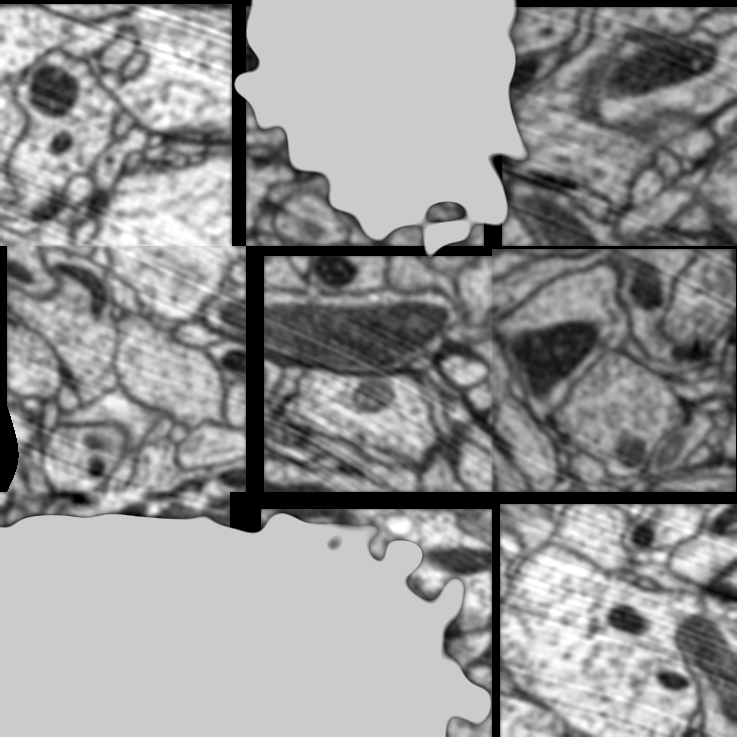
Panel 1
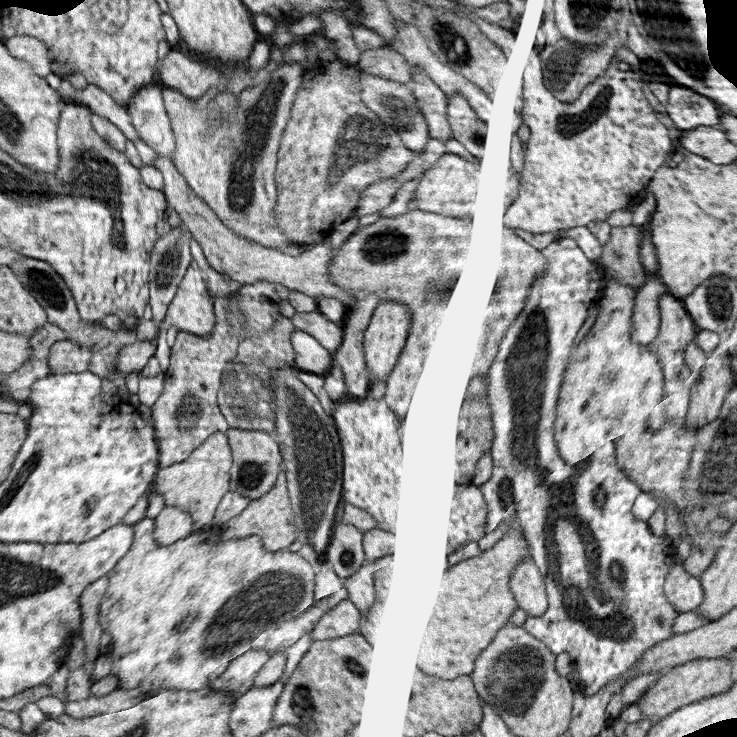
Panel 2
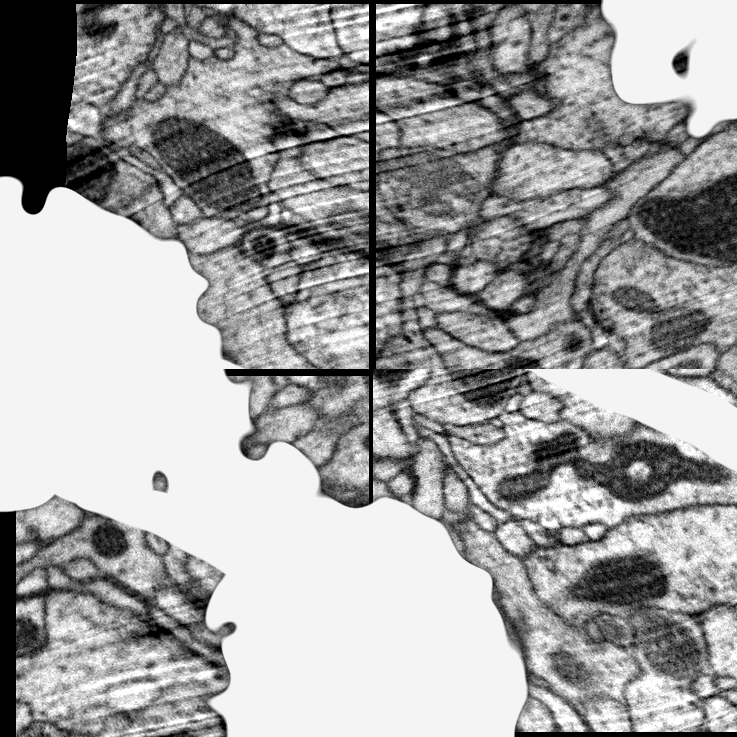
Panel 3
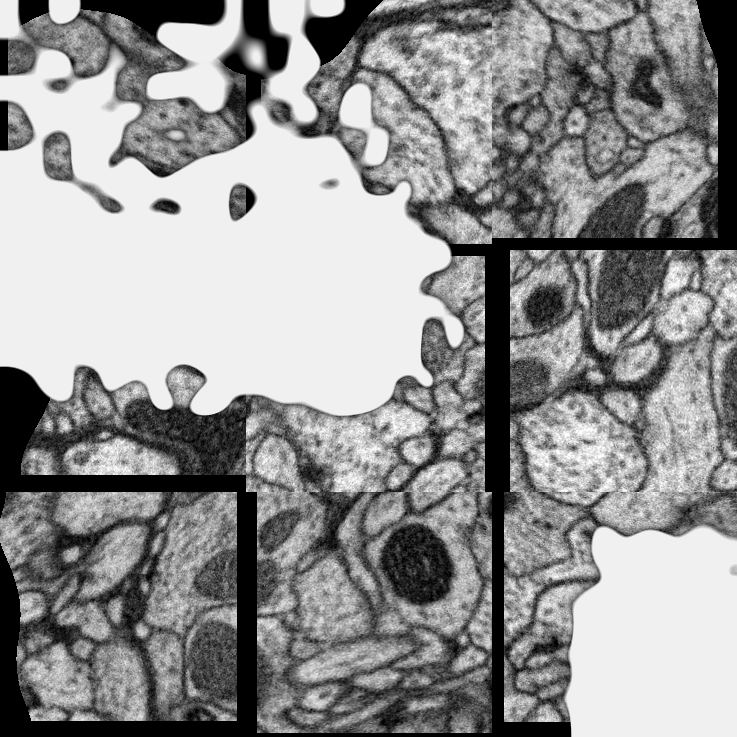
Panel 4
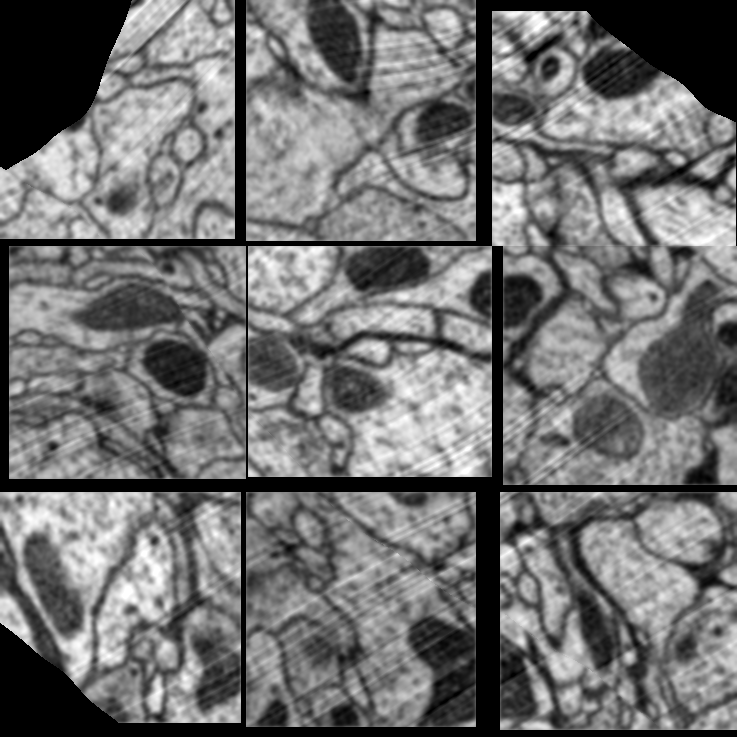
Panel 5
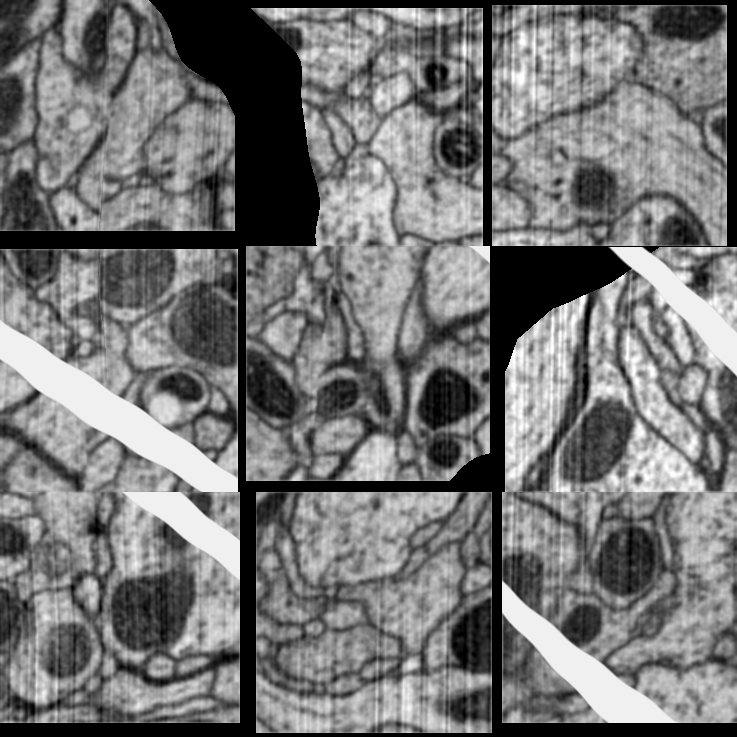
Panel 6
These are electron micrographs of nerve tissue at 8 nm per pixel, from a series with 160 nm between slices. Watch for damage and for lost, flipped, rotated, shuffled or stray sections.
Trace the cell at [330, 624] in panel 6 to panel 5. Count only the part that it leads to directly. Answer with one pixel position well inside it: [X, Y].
[65, 382]

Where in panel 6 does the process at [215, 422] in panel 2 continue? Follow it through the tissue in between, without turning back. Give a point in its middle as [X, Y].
[12, 505]

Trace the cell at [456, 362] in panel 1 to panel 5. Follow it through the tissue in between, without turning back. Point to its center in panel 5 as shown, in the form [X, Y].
[375, 350]

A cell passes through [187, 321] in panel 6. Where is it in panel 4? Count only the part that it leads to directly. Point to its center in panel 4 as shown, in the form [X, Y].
[223, 652]

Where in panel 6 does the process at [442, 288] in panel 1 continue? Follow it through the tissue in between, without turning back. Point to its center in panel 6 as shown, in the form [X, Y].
[68, 508]

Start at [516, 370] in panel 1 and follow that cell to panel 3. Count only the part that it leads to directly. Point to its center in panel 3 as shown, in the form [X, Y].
[701, 212]

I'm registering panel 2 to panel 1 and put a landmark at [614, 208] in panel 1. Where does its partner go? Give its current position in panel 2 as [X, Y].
[155, 203]

